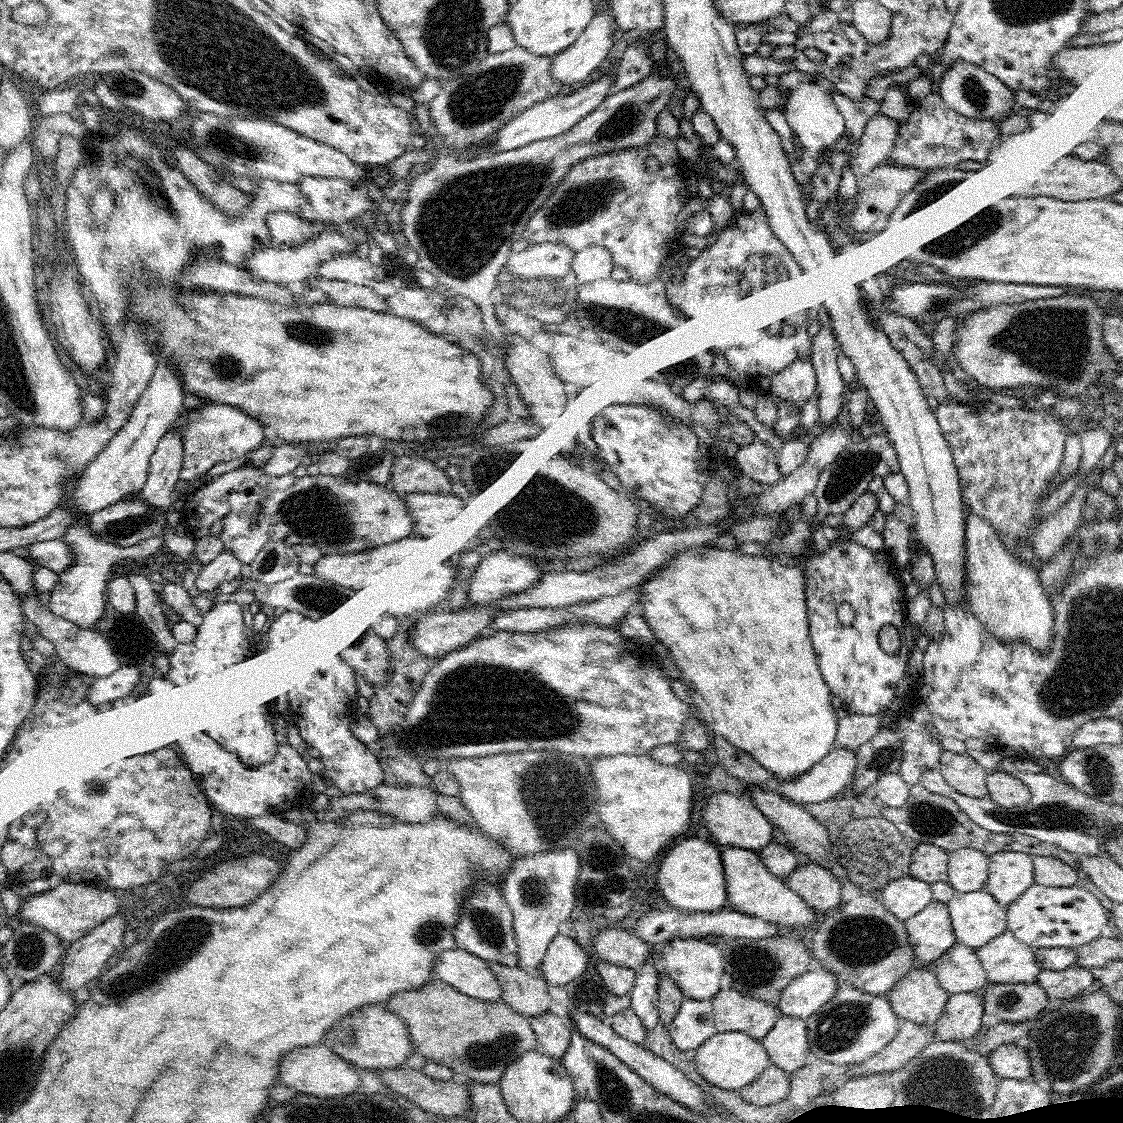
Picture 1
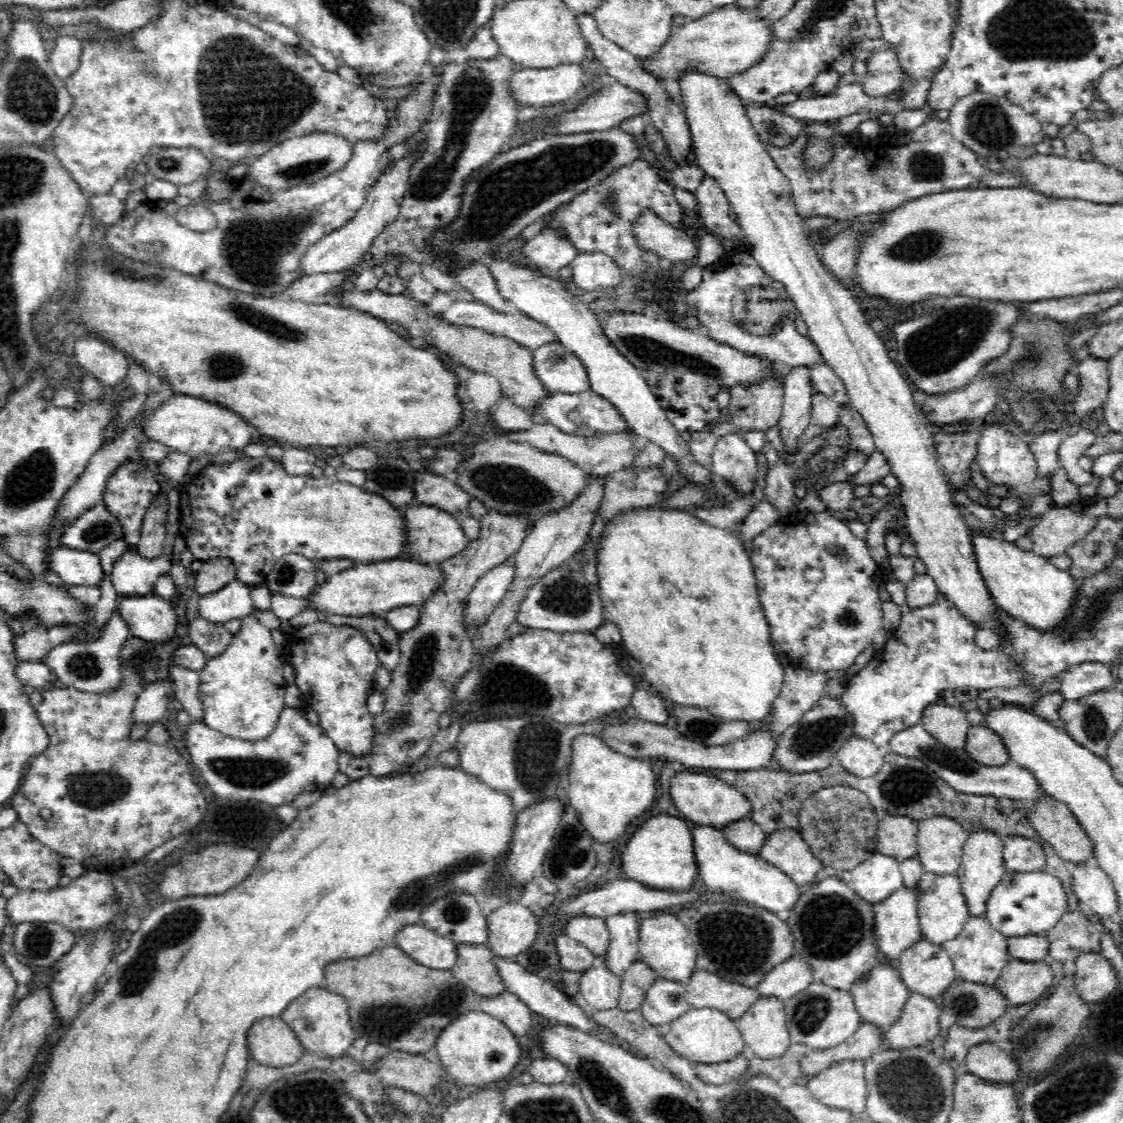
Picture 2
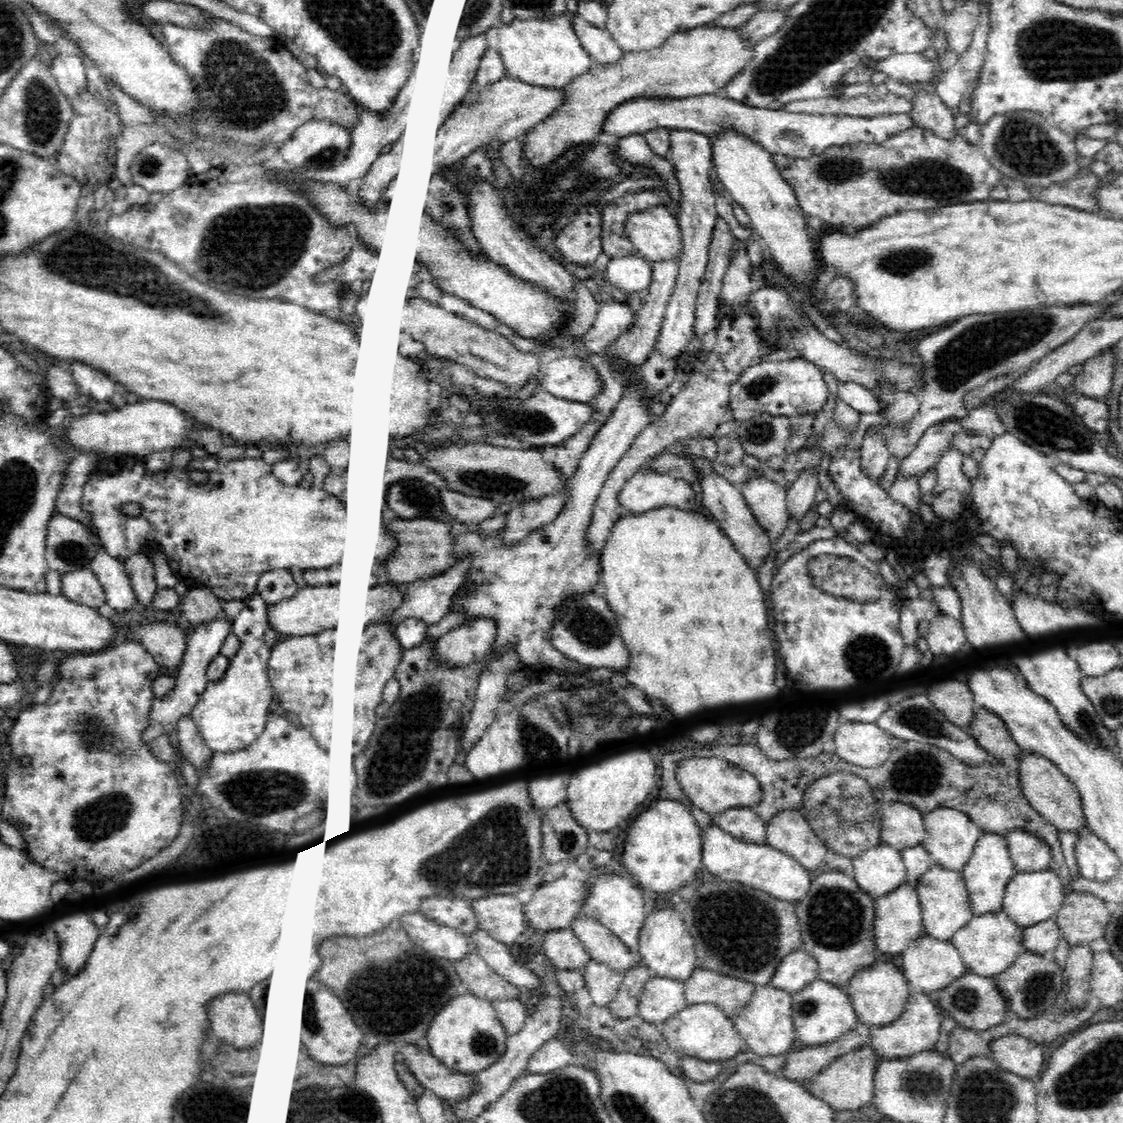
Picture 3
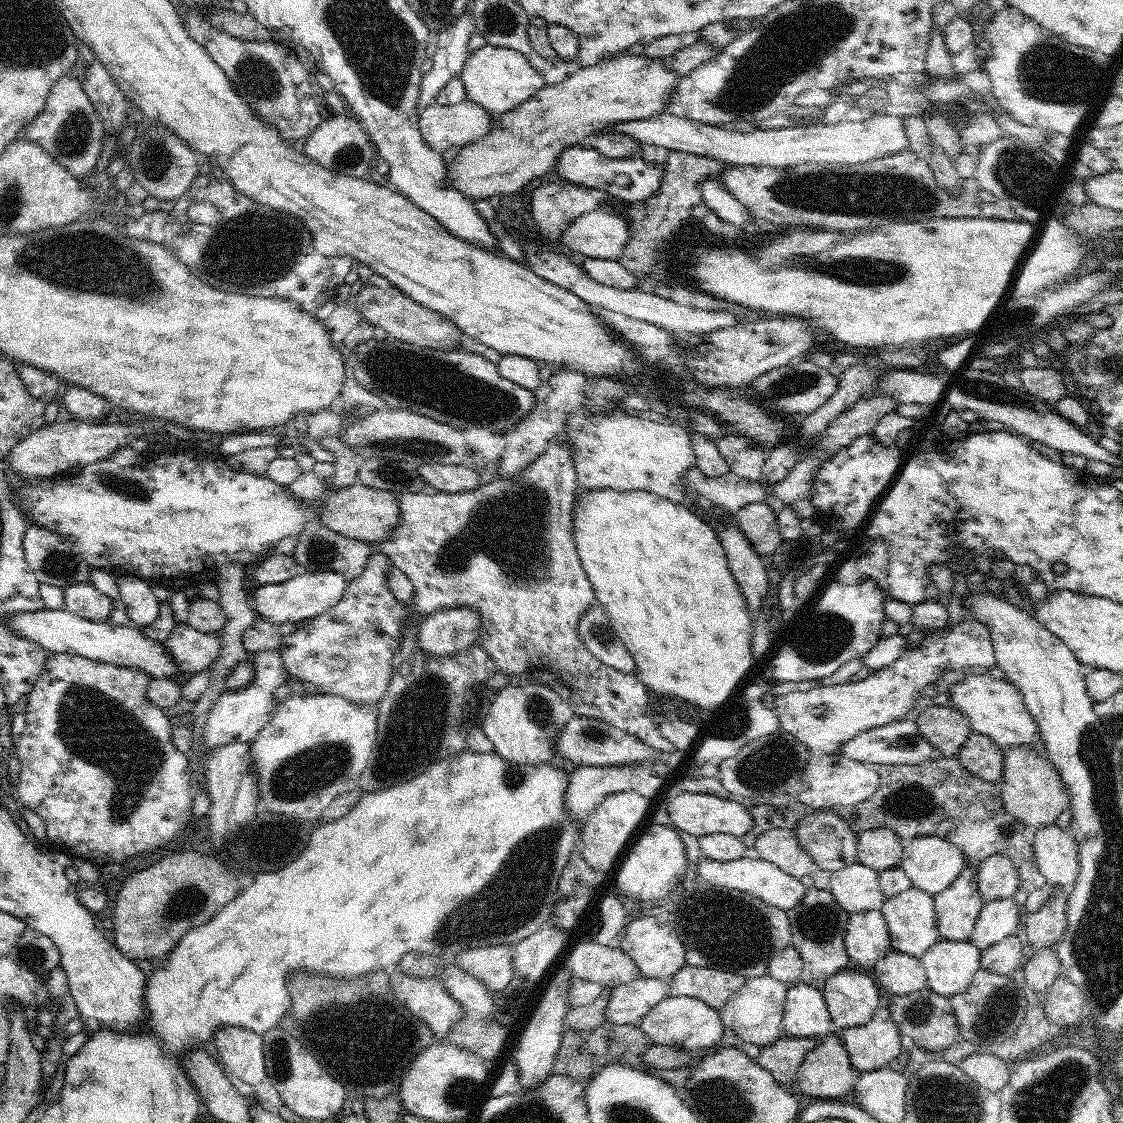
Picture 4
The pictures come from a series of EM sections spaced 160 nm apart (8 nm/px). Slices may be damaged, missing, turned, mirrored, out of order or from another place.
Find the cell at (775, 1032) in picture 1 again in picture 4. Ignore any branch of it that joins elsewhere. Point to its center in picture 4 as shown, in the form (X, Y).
(755, 1014)

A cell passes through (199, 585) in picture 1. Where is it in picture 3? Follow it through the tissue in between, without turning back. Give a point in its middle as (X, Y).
(204, 643)

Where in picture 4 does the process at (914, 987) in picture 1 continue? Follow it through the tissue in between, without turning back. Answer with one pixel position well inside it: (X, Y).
(852, 998)

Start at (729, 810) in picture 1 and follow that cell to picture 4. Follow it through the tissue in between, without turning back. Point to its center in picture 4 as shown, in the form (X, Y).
(698, 815)

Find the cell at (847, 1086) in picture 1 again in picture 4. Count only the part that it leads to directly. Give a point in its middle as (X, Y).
(827, 1070)

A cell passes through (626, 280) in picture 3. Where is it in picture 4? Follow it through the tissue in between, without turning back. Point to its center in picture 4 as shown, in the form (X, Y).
(609, 273)

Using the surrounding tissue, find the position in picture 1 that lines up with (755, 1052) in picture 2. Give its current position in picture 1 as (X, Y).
(779, 1079)

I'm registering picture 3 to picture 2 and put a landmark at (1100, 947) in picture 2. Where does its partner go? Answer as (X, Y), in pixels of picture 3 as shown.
(1114, 934)

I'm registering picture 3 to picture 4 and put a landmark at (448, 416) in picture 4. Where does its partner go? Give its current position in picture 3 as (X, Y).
(486, 444)

